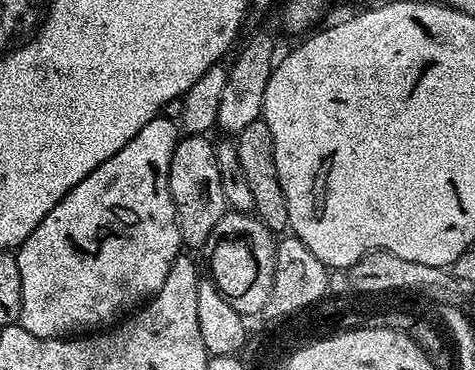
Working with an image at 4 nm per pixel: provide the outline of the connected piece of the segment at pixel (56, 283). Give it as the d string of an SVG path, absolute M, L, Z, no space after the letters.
M159 116L148 124L144 124L144 128L140 128L140 132L136 132L136 136L132 136L132 140L128 140L128 144L124 144L124 148L120 148L120 152L116 152L114 156L104 160L104 164L100 164L88 177L80 180L80 184L76 184L76 188L72 188L66 193L60 200L60 204L56 204L56 208L52 208L52 212L48 212L48 216L44 216L44 220L40 220L40 224L28 236L28 240L24 240L21 246L17 247L16 257L20 268L20 292L22 293L22 311L18 322L28 332L32 332L32 336L67 339L71 336L82 336L87 332L109 327L111 324L117 323L127 312L141 307L143 303L153 298L155 292L162 287L168 276L168 268L172 268L174 259L183 249L176 208L170 191L170 165L179 137L180 126L175 119Z

